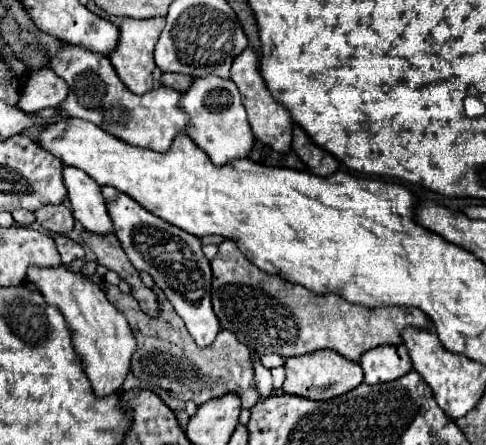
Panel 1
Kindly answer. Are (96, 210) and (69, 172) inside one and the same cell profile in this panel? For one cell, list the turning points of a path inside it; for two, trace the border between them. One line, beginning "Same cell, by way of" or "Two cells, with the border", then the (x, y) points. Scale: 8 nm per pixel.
Same cell, by way of (83, 190)

